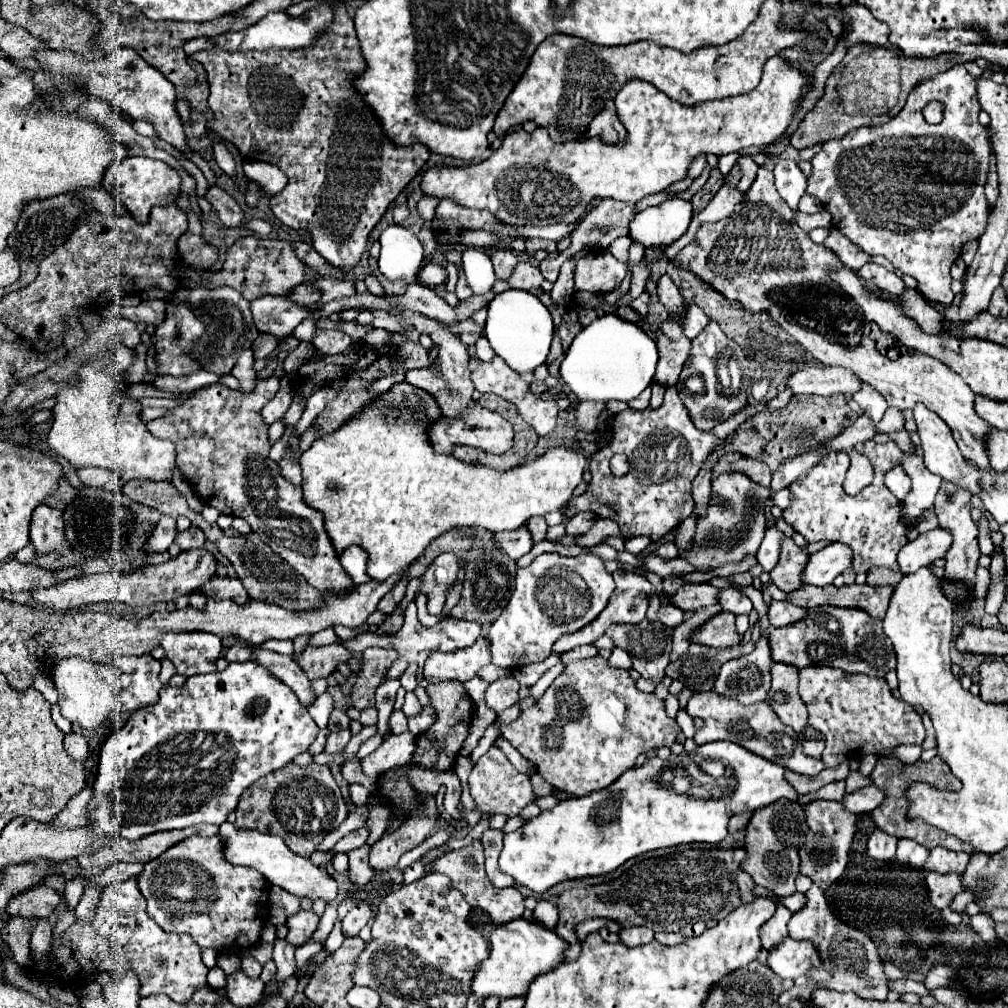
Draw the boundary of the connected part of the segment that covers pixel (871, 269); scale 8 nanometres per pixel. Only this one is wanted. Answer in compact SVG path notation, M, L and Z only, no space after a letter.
M874 262L864 264L864 266L858 270L858 274L860 274L864 280L872 282L876 288L882 288L882 290L886 290L886 292L890 292L890 294L902 294L902 292L906 290L904 280L902 280L900 276L896 276L896 272L890 272L890 270L886 270L884 266L878 266L878 264L874 264Z

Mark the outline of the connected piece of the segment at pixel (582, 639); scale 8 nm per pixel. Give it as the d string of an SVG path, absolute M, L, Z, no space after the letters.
M618 564L618 570L612 576L614 576L614 582L616 582L616 590L614 590L614 598L610 598L606 610L602 610L602 614L594 622L584 626L582 630L572 632L572 634L564 634L562 638L558 638L556 644L554 644L554 650L552 650L554 654L564 654L564 652L574 650L582 644L596 642L606 632L606 628L612 626L612 624L638 624L646 618L646 608L648 608L648 602L652 598L652 590L654 590L652 582L644 576L636 576L634 566L630 566L630 564Z

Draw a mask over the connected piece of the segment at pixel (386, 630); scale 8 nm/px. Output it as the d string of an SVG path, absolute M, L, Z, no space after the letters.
M398 604L396 608L394 608L394 612L390 612L390 614L386 614L386 620L378 626L378 630L376 630L376 634L394 634L394 632L398 632L400 628L402 628L402 622L404 622L404 610L402 610L402 606Z

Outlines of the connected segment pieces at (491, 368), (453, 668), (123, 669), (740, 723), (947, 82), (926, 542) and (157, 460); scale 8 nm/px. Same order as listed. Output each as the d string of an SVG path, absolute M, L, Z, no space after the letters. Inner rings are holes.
M494 356L490 362L484 362L480 364L478 370L472 372L472 382L474 382L474 388L480 390L480 392L494 392L498 396L502 396L504 400L512 402L516 408L518 408L518 414L540 434L540 436L546 436L554 430L556 422L558 422L558 406L554 402L554 398L540 398L540 396L534 396L530 390L528 390L528 384L518 376L518 372L514 372L500 356Z
M478 638L470 650L456 650L456 652L434 652L426 660L422 668L428 682L440 680L472 680L480 668L492 664L490 654L490 638Z
M150 654L124 656L118 658L116 664L122 682L118 700L126 710L136 710L158 702L158 692L162 688L162 682L158 680L160 662L156 658L152 658Z
M696 692L688 704L686 704L686 712L692 718L702 718L704 720L704 728L698 730L698 742L714 742L714 740L728 740L734 742L774 764L780 764L792 772L804 774L804 776L816 776L824 770L824 762L804 756L802 752L802 738L798 734L794 734L794 730L790 730L790 726L782 724L780 718L774 714L774 710L770 710L770 706L766 706L764 702L754 704L754 706L740 706L738 702L734 702L734 698L726 698L726 696L718 696L714 692Z
M962 64L952 66L914 86L906 106L886 124L850 130L840 140L828 140L812 158L808 194L818 198L832 214L832 224L870 256L888 258L896 270L918 280L918 290L926 300L950 304L950 266L960 258L962 246L970 238L980 238L986 230L990 204L984 196L988 156L992 152L986 126L978 122L978 100L974 98L974 78ZM932 100L944 106L940 124L928 124L922 110Z
M938 526L926 534L920 534L916 540L908 542L898 552L898 564L902 574L910 574L922 566L932 564L938 558L944 558L950 544L952 544L952 534L946 528Z
M118 346L104 358L84 364L78 370L78 384L58 390L56 406L52 408L52 428L48 432L48 448L66 458L74 468L106 468L118 474L124 482L150 480L172 482L176 468L176 448L172 442L154 438L140 418L140 400L128 396L130 384L118 380L118 374L136 362L136 352Z

